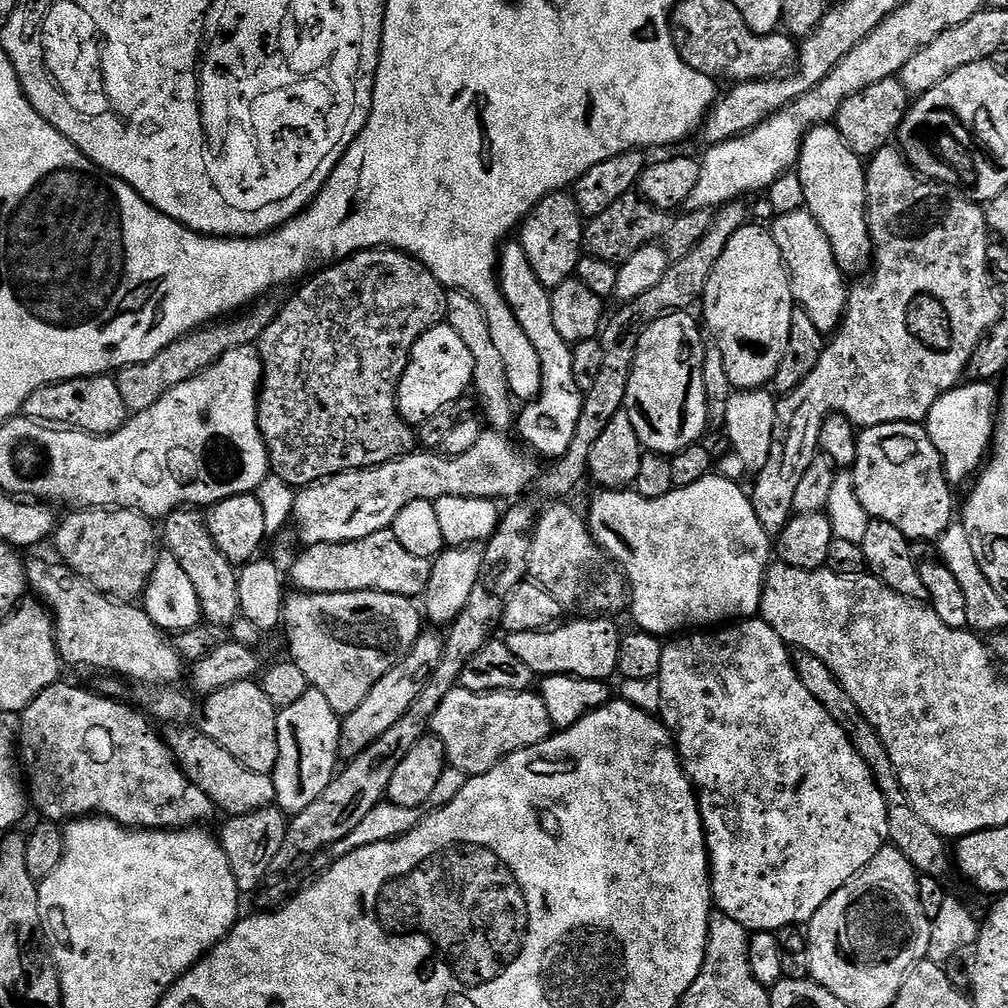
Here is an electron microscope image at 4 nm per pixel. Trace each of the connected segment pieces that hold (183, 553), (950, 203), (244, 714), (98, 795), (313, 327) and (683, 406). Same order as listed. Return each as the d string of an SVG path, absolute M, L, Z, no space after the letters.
M192 506L179 508L171 512L169 516L163 517L162 524L164 524L162 540L167 551L178 562L178 566L182 566L182 570L186 570L186 575L190 578L190 583L194 585L194 591L198 594L203 623L210 624L217 630L227 629L240 615L240 607L238 606L238 572L226 558L226 554L222 554L222 550L218 550L218 546L208 529L205 513Z
M889 146L881 150L881 152L876 153L875 156L871 157L867 161L866 171L868 177L866 178L866 202L868 203L868 233L872 239L872 262L870 265L870 271L867 273L866 278L868 280L861 279L859 282L861 284L853 283L851 285L848 294L848 305L844 311L844 320L840 323L839 328L835 332L831 333L830 339L825 343L824 353L822 358L818 358L818 366L814 366L814 370L810 370L810 374L806 374L806 378L802 381L793 392L781 395L776 401L776 417L774 418L774 438L772 439L772 445L770 446L770 458L766 458L766 466L762 466L760 472L755 473L754 480L756 480L756 485L750 488L750 495L752 498L752 505L754 506L754 514L758 514L758 522L762 522L762 526L768 531L769 537L775 538L780 535L780 532L791 522L794 515L794 494L798 487L798 482L802 478L802 474L806 474L806 466L810 466L810 462L815 456L818 455L818 449L820 447L820 431L822 430L822 422L824 417L832 415L834 412L841 412L846 419L848 419L851 424L855 424L857 429L863 430L865 428L873 428L879 424L897 424L898 422L906 422L907 424L919 424L921 422L927 421L930 410L934 406L934 402L938 402L938 398L942 398L944 392L949 392L950 389L957 387L961 383L962 377L967 373L968 363L970 358L974 354L974 350L979 344L984 341L985 336L988 335L990 329L996 325L1002 318L1002 314L1006 310L1006 297L1000 293L1000 286L997 284L996 280L992 276L992 269L988 263L988 246L990 243L990 229L988 226L988 218L985 209L981 207L975 199L969 198L963 191L957 190L955 187L949 186L947 184L942 184L934 180L925 180L911 164L908 163L907 158L904 156L903 151L899 147Z
M247 680L234 682L234 686L226 686L213 692L203 701L204 713L200 716L198 727L205 732L222 750L230 750L242 766L250 770L258 770L258 774L271 776L278 762L278 730L276 729L277 708L266 698L259 683Z
M57 682L42 690L18 716L18 756L26 777L26 792L31 807L37 808L43 819L71 822L97 815L106 816L123 828L175 830L200 826L205 823L203 820L211 818L212 800L186 778L163 735L152 729L153 721L143 711L135 712L130 705L119 704L121 701L111 696L101 696L99 691L64 683Z
M390 247L355 252L305 279L296 290L259 338L264 377L256 405L271 475L299 490L340 472L376 468L417 447L417 433L400 416L396 395L414 342L435 324L445 323L448 292L422 262Z
M687 311L672 312L669 316L658 318L640 335L636 357L630 370L626 386L626 398L623 411L627 412L634 434L638 434L641 445L649 452L658 452L661 456L671 457L686 450L686 446L701 443L705 439L704 431L709 431L708 403L706 386L702 382L702 362L706 343L700 337L701 325Z

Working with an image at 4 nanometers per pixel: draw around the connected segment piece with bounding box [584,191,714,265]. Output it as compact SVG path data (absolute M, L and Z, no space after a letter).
M631 191L618 198L618 202L613 202L603 214L593 216L585 223L584 246L587 255L595 256L597 260L605 260L607 264L619 265L628 260L630 254L642 250L642 246L655 244L661 239L659 236L664 236L662 244L669 257L679 258L694 250L698 242L702 242L713 219L713 213L707 208L699 208L693 212L684 210L671 216L649 204L643 196Z

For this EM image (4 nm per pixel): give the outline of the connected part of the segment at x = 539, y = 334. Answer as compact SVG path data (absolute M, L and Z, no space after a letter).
M508 242L501 247L498 275L502 294L510 310L514 310L518 326L526 330L526 338L530 338L534 350L538 350L538 362L542 366L540 392L521 407L524 408L521 412L519 409L514 420L515 431L520 431L521 438L529 444L527 447L537 457L562 457L566 450L570 450L574 429L578 427L578 414L582 414L584 405L584 393L581 392L578 382L574 382L573 345L567 344L554 327L554 314L550 314L552 293L546 286L542 286L542 282L538 282L538 274L534 274L530 262L526 262L526 250L522 250L518 242Z

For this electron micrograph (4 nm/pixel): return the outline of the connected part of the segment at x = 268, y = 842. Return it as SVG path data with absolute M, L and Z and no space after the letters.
M275 806L254 810L250 814L230 816L223 821L224 829L218 832L222 850L226 854L226 862L230 862L230 874L234 874L234 882L241 893L252 892L273 871L272 863L282 850L282 842L286 842L286 830L289 817Z

